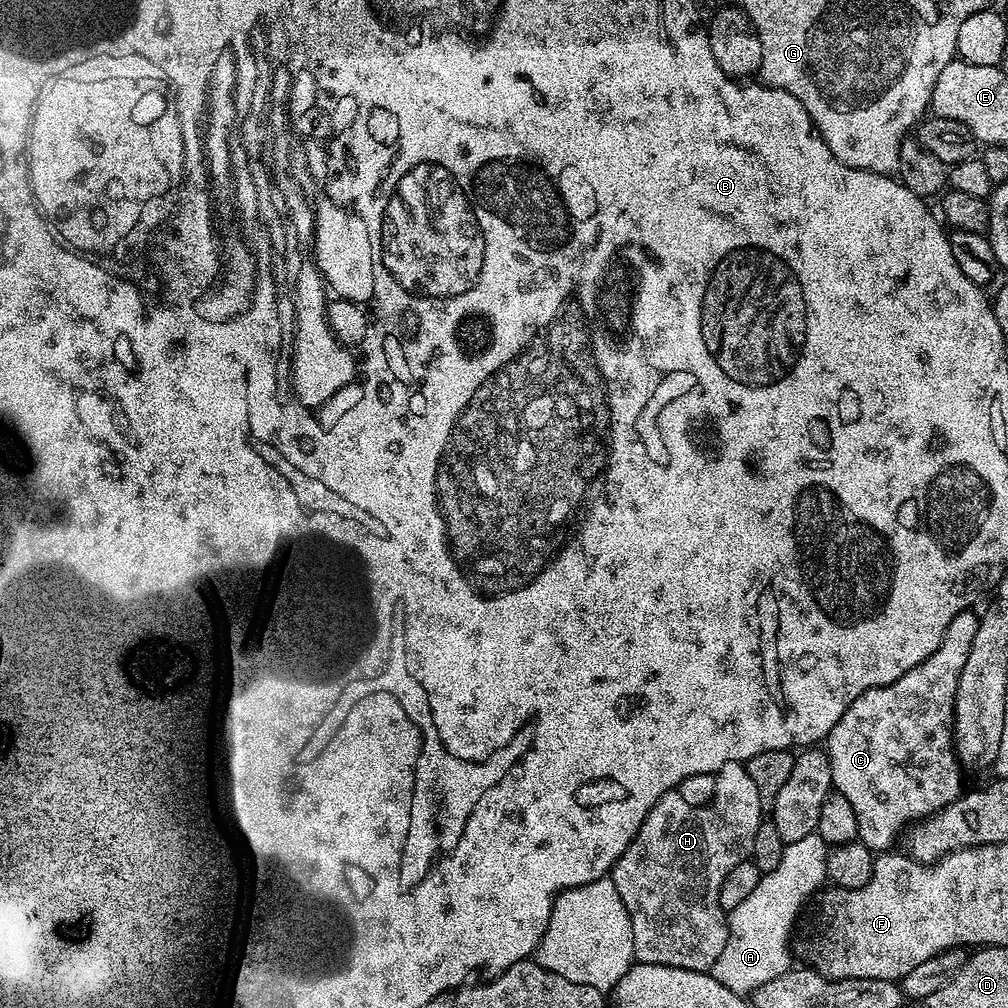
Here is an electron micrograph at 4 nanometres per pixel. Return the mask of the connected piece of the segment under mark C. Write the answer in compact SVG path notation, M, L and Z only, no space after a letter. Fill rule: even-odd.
M975 611L958 613L954 622L946 626L946 634L942 634L942 642L938 642L938 650L934 650L930 658L914 666L914 670L906 670L902 678L858 694L858 698L850 702L842 718L838 718L834 730L830 730L826 737L832 787L844 795L850 806L854 806L859 843L870 849L891 849L895 845L892 843L899 836L901 839L909 825L950 806L950 802L962 794L962 765L952 743L952 703L956 697L956 683L962 674L962 666L966 666L966 654L970 654L970 642L974 642L977 623Z

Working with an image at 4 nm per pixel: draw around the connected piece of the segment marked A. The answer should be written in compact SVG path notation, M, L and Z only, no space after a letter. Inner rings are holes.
M815 831L806 834L806 838L798 838L798 842L785 844L778 866L774 866L774 870L763 873L758 886L754 886L753 892L741 904L734 906L732 912L727 913L726 946L723 947L722 954L719 954L718 960L710 969L712 977L718 982L722 982L722 986L726 986L726 990L734 990L738 995L747 997L758 986L770 982L770 978L778 978L793 967L794 960L788 953L788 939L792 936L792 927L796 924L796 915L799 914L804 899L815 888L823 889L825 887L823 884L826 884L828 880L826 862L829 851L829 845L825 844L823 838Z

